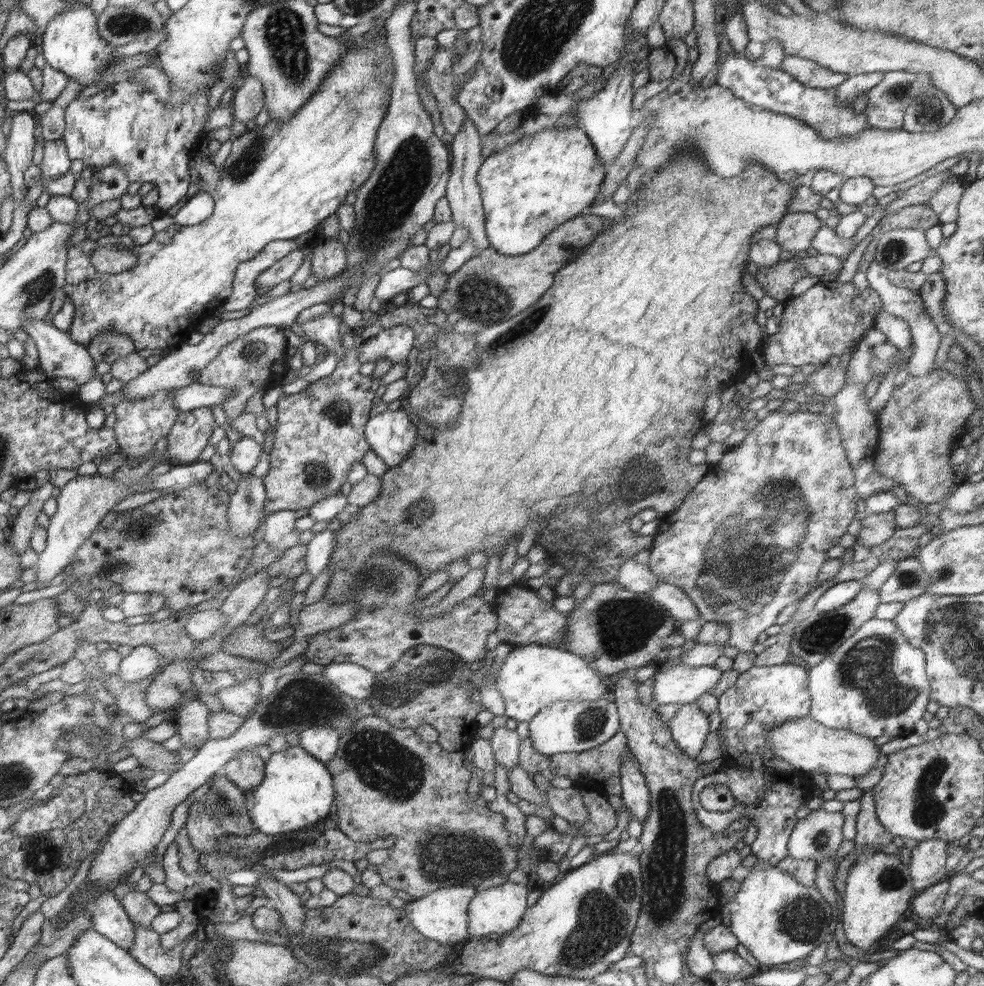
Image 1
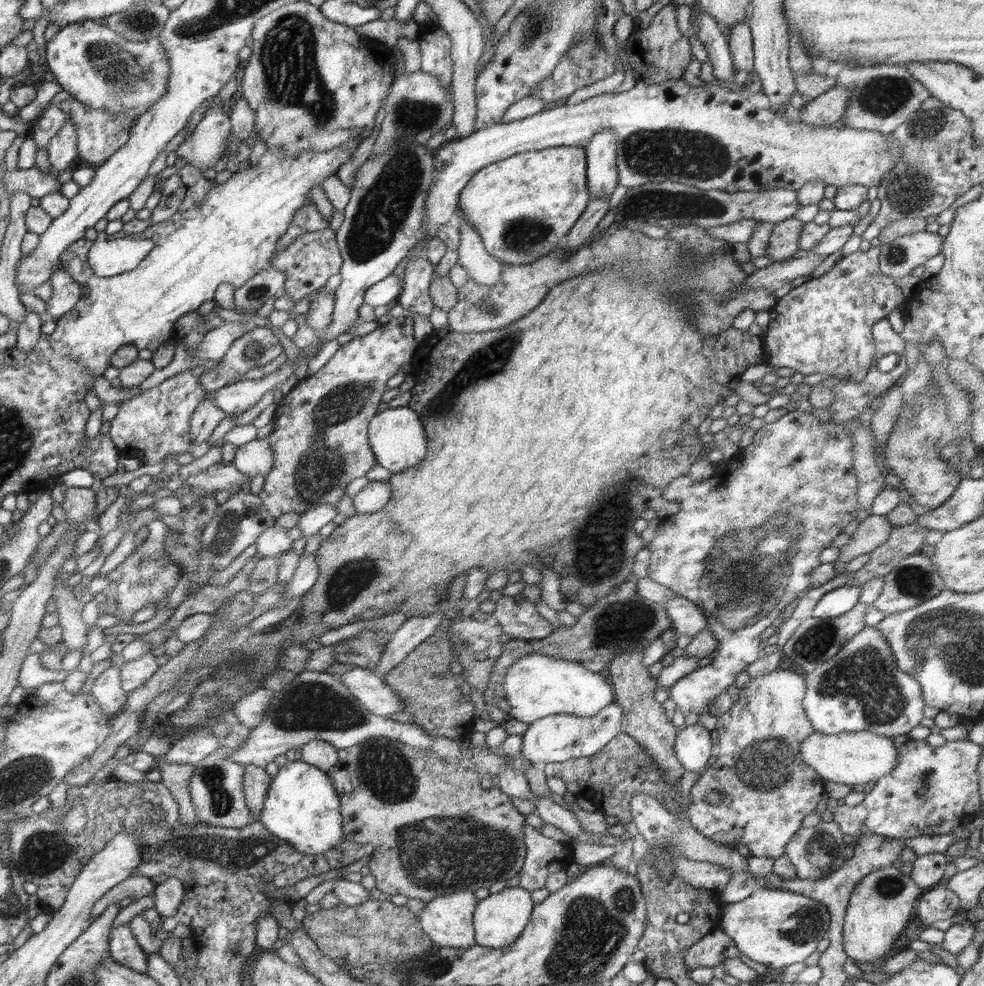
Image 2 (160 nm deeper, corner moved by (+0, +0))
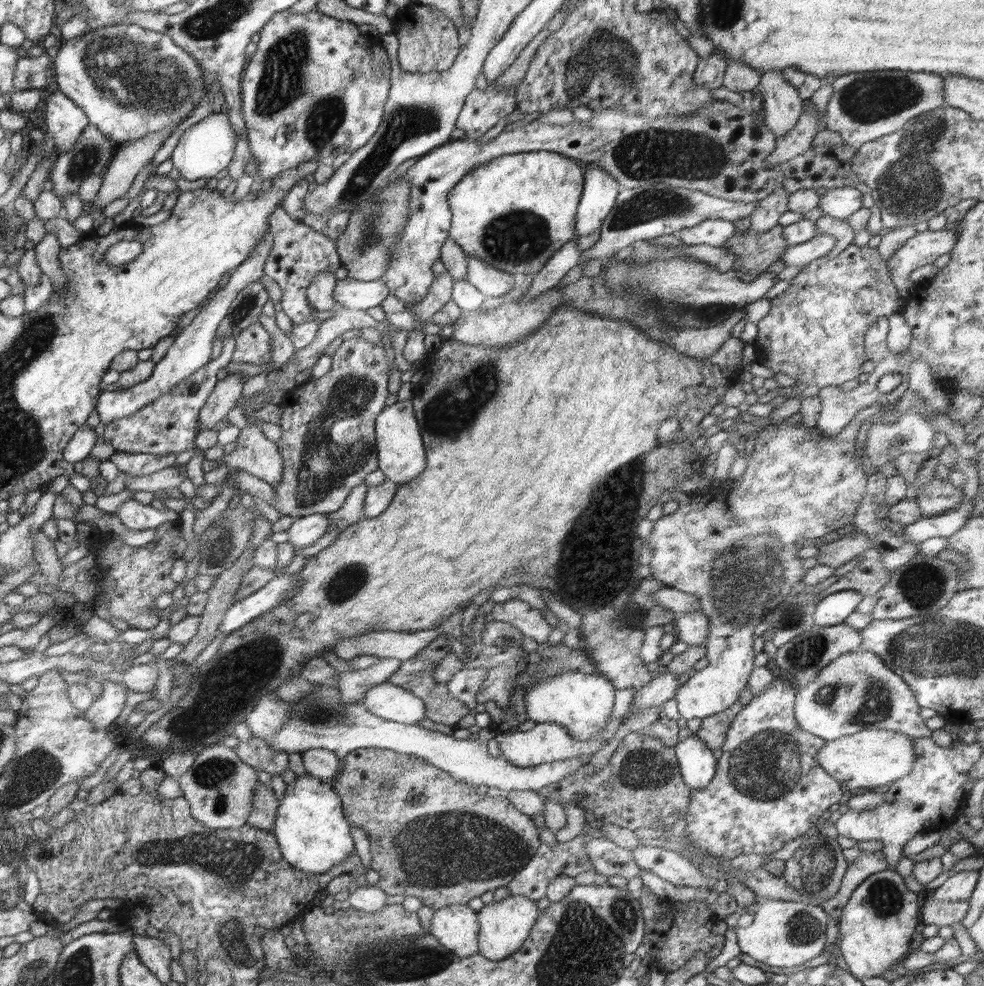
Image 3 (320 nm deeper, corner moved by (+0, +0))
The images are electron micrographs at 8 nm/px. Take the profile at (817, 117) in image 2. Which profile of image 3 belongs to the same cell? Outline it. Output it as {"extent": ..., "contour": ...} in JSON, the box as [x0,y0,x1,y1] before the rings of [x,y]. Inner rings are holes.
{"extent":[764,108,818,169],"contour":[[[815,108],[810,113],[803,110],[796,126],[784,136],[776,138],[775,149],[767,156],[764,169],[770,169],[774,164],[786,162],[809,150],[814,136],[818,133],[816,122],[818,122],[818,111]]]}

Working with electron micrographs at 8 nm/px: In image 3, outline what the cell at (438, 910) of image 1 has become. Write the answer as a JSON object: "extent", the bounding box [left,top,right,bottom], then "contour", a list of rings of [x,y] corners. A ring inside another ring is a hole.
{"extent":[430,904,479,958],"contour":[[[451,904],[434,912],[431,920],[430,935],[434,935],[442,946],[460,958],[466,958],[479,953],[477,912],[468,904]]]}

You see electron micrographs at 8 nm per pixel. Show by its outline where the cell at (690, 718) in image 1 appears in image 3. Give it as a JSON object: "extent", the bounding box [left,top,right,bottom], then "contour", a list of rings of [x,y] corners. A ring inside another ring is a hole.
{"extent":[675,733,717,790],"contour":[[[695,733],[675,744],[680,774],[691,790],[706,788],[717,771],[712,749]]]}

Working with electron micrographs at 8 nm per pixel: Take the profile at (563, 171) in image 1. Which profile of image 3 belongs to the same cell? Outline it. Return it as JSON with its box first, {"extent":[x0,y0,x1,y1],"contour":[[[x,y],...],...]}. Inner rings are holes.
{"extent":[448,151,584,274],"contour":[[[538,151],[538,152],[519,152],[506,153],[502,156],[491,158],[480,166],[476,166],[472,172],[468,172],[454,188],[448,193],[448,204],[452,213],[451,227],[449,228],[449,237],[464,251],[466,256],[475,256],[482,262],[490,266],[507,272],[508,274],[535,274],[545,264],[548,259],[562,246],[575,239],[575,218],[580,197],[583,189],[584,171],[582,164],[568,156],[558,154],[557,152]]]}

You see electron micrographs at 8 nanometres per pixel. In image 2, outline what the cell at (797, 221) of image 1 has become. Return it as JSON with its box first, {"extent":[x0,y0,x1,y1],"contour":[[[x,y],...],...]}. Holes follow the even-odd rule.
{"extent":[765,217,804,262],"contour":[[[795,217],[776,223],[771,232],[765,256],[773,262],[782,262],[800,254],[798,237],[804,222]]]}

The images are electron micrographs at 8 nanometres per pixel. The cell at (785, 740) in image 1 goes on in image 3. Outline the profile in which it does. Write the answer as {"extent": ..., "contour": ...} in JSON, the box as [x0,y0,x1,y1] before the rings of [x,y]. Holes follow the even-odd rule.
{"extent":[815,728,917,790],"contour":[[[870,728],[850,736],[843,736],[838,740],[827,741],[815,752],[815,758],[830,776],[841,782],[844,790],[854,788],[867,790],[890,785],[908,776],[917,758],[914,747],[914,739],[907,734]]]}

